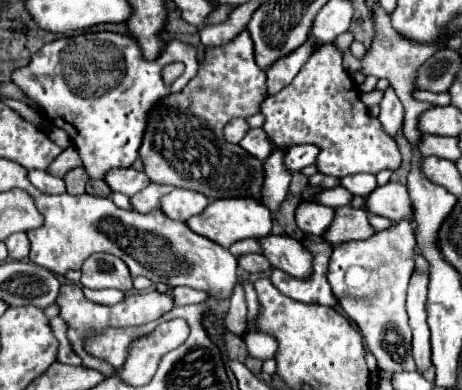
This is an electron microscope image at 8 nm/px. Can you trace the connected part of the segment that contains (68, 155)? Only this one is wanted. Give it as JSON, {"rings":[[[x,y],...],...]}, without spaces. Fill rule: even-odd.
{"rings":[[[67,147],[51,165],[49,165],[49,173],[53,173],[55,177],[65,177],[65,173],[67,171],[71,171],[71,169],[75,169],[75,167],[81,167],[83,163],[81,163],[81,157],[79,157],[79,153],[77,153],[77,149],[75,147]]]}

